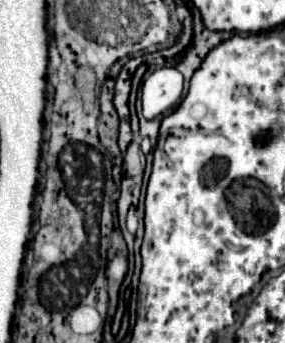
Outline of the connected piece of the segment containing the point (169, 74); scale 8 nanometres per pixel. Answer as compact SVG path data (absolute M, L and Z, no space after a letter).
M169 66L159 68L141 84L141 106L147 120L173 108L183 92L183 74Z

